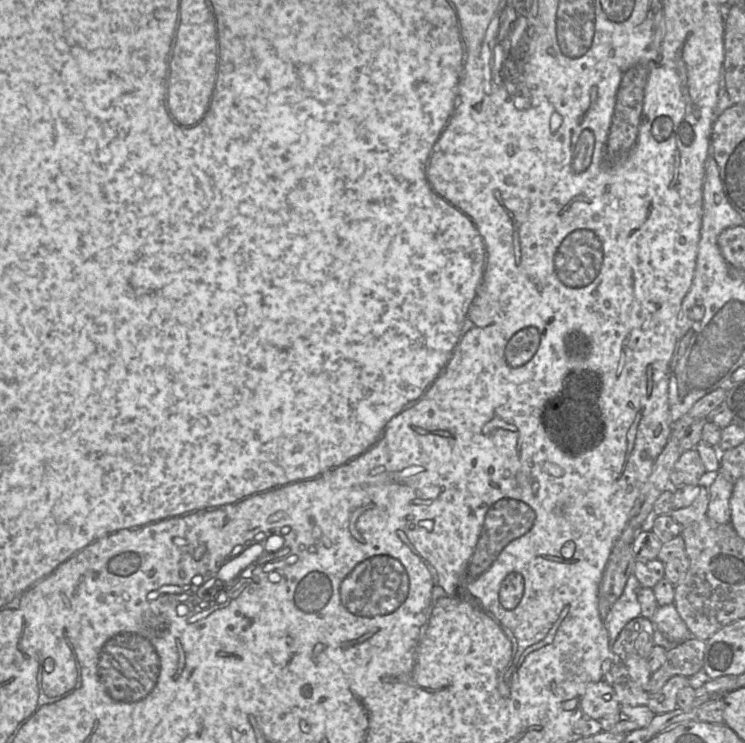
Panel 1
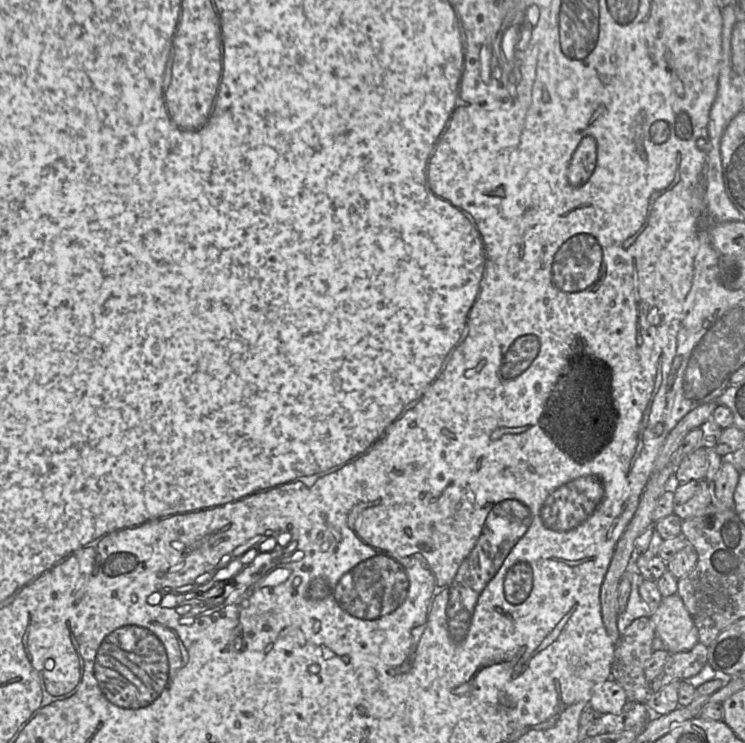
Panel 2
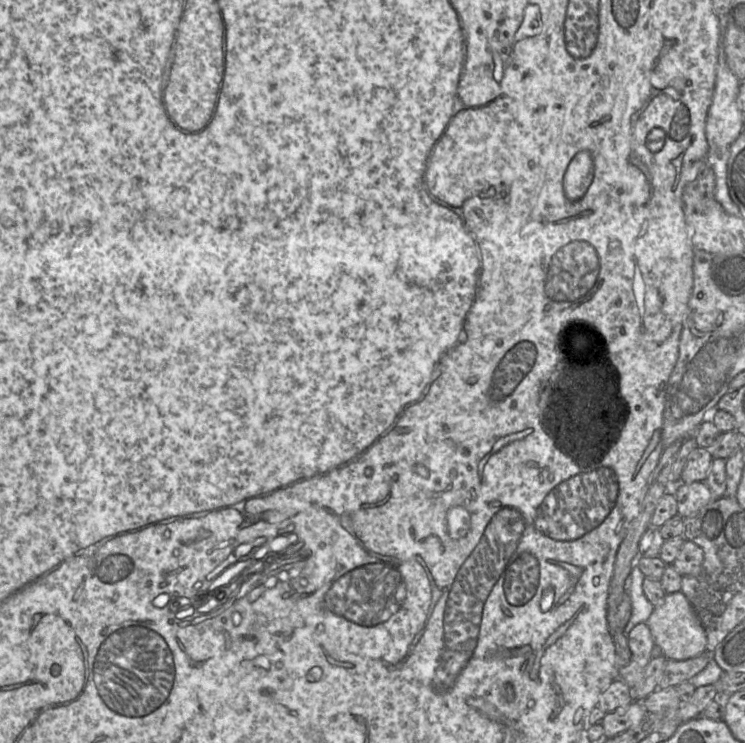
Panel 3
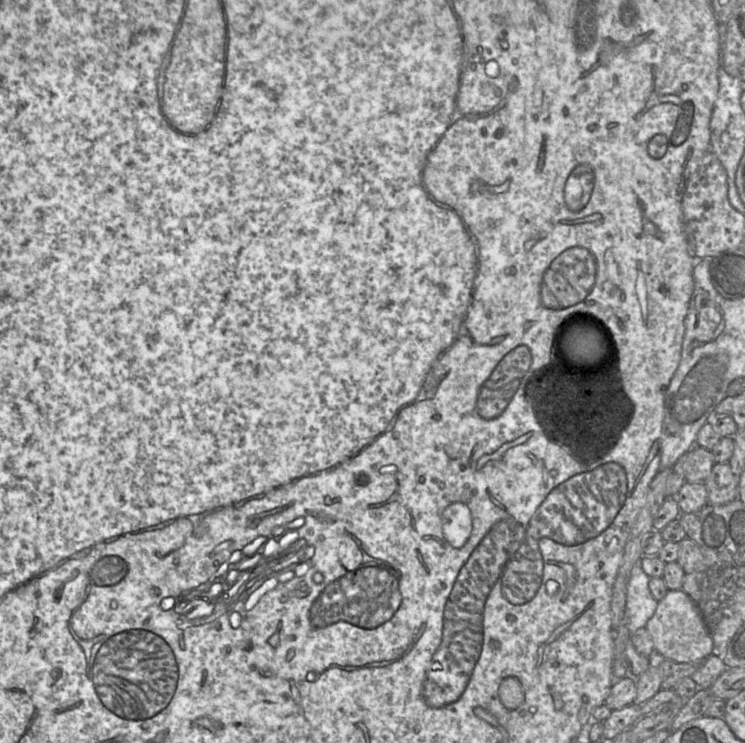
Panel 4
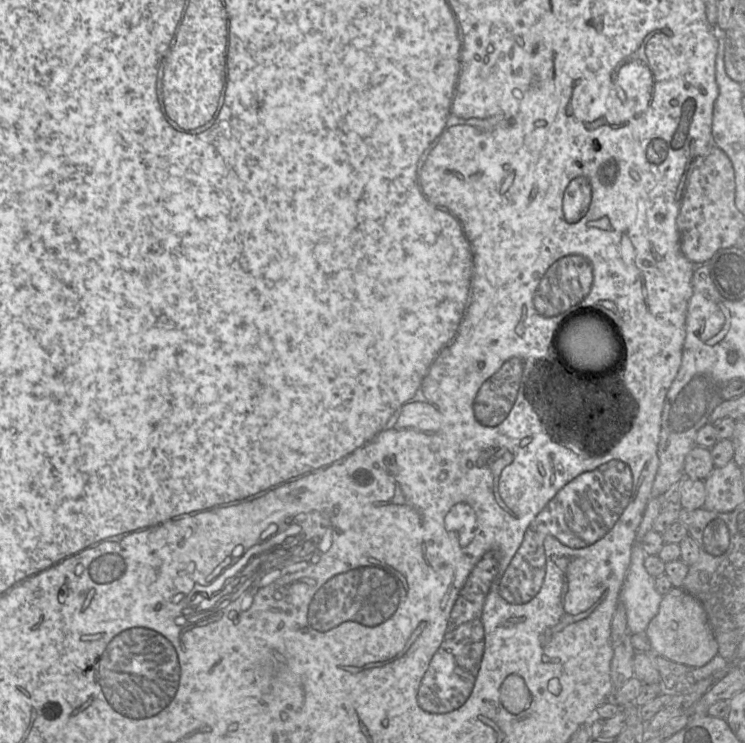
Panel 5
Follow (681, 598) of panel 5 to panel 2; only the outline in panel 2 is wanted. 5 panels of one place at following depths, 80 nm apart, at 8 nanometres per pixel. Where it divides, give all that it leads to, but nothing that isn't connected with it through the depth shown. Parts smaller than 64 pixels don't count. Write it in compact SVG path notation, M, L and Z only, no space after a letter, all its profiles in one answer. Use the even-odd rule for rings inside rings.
M676 593L663 597L654 613L651 613L655 636L659 636L670 653L692 649L698 642L698 629Z

